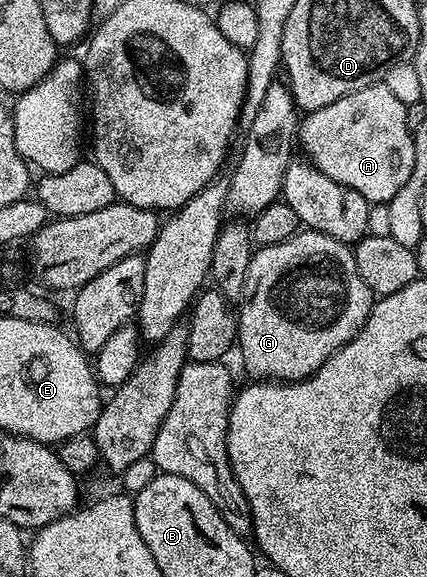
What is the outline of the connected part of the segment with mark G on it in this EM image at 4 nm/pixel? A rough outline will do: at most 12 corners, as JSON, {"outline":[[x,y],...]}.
{"outline":[[319,231],[258,247],[237,350],[258,381],[315,375],[376,297]]}

